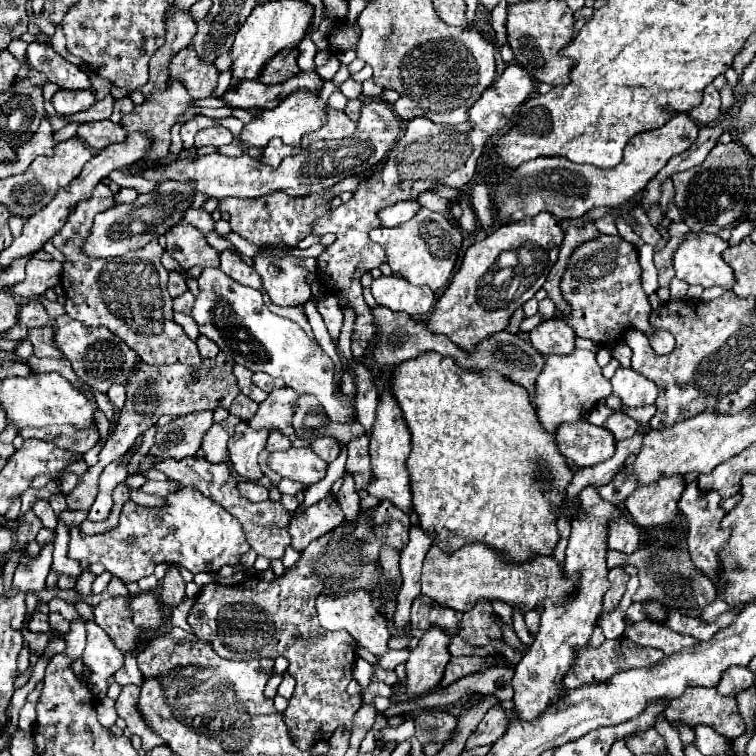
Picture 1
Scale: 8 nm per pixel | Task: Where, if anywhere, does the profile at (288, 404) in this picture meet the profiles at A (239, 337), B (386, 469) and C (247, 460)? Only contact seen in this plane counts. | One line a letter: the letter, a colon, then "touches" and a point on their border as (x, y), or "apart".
A: touches (293, 388)
B: apart
C: touches (254, 428)

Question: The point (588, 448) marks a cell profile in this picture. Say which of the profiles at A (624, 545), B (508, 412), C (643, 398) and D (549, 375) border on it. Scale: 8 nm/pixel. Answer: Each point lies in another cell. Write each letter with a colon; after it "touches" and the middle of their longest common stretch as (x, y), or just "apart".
A: apart
B: touches (562, 453)
C: apart
D: touches (569, 422)

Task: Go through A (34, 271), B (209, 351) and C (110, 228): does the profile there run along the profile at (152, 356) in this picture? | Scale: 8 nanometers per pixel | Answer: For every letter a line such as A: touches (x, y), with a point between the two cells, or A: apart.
A: touches (60, 274)
B: touches (198, 350)
C: touches (109, 258)

